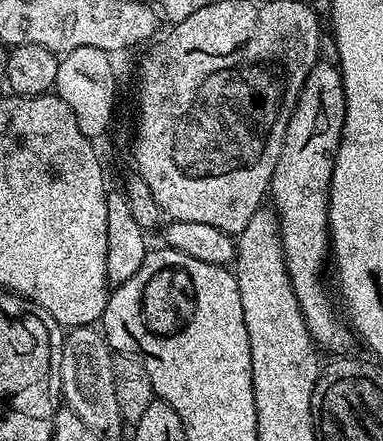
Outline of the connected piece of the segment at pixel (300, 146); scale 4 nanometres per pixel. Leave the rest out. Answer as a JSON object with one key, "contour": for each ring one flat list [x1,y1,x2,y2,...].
{"contour":[[319,61,314,67,309,68,308,75,305,76,305,84,301,87,301,92,297,97,297,104,295,109,291,113,289,118,289,124,287,125,287,137,283,141,283,153,279,157,279,165,275,165,275,173,271,177,269,182,269,189,267,192,268,198,271,200,271,206,276,214,278,224,281,229,281,244,283,245,283,253,285,254,285,264,289,270,289,277,291,279,291,285,293,286,293,292,295,297,299,301,301,306,301,312,305,318,305,324,314,343,318,348,325,349,330,347,331,350,337,351,345,343,345,338,351,335,350,328,346,326,344,322,340,323,339,320,333,316,333,307,329,304,329,299,325,296,325,283,321,278,325,275,325,262,330,262,331,259,331,228,329,226,329,189,333,185,333,161,341,144,341,134,343,133,343,125,345,124,345,90,343,89,343,81,341,80,341,68,336,62]]}

